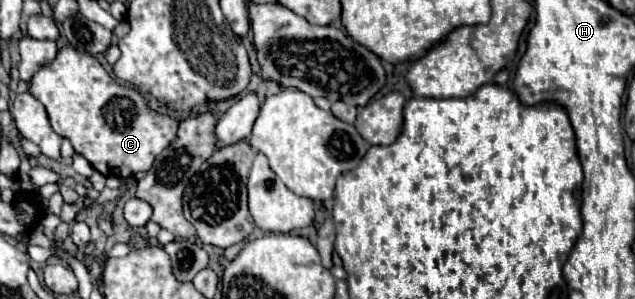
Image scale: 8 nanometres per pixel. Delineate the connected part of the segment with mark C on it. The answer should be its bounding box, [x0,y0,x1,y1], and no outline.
[29,47,179,177]

